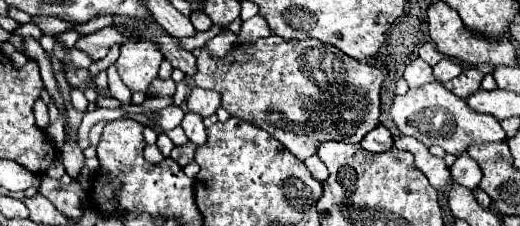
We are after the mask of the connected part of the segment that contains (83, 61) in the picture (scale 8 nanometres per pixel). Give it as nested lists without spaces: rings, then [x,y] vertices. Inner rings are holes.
[[[74,48],[74,60],[64,60],[64,62],[66,62],[66,64],[74,64],[76,68],[88,68],[88,66],[92,64],[92,58],[90,58],[86,52]]]

